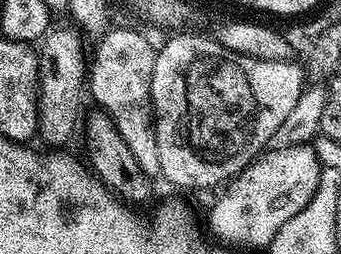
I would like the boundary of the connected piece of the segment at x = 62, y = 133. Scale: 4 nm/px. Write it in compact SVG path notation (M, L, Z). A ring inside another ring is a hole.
M58 27L52 28L46 37L43 38L40 47L38 48L38 54L39 54L39 63L38 63L38 79L39 79L39 131L38 131L38 138L43 139L50 148L53 149L59 149L62 148L71 137L71 135L75 131L75 127L77 125L77 121L81 119L81 113L79 117L79 109L81 107L81 99L82 97L85 97L85 86L87 83L87 54L85 55L83 51L83 41L84 38L82 37L82 34L75 30L74 28L71 29L58 29Z

